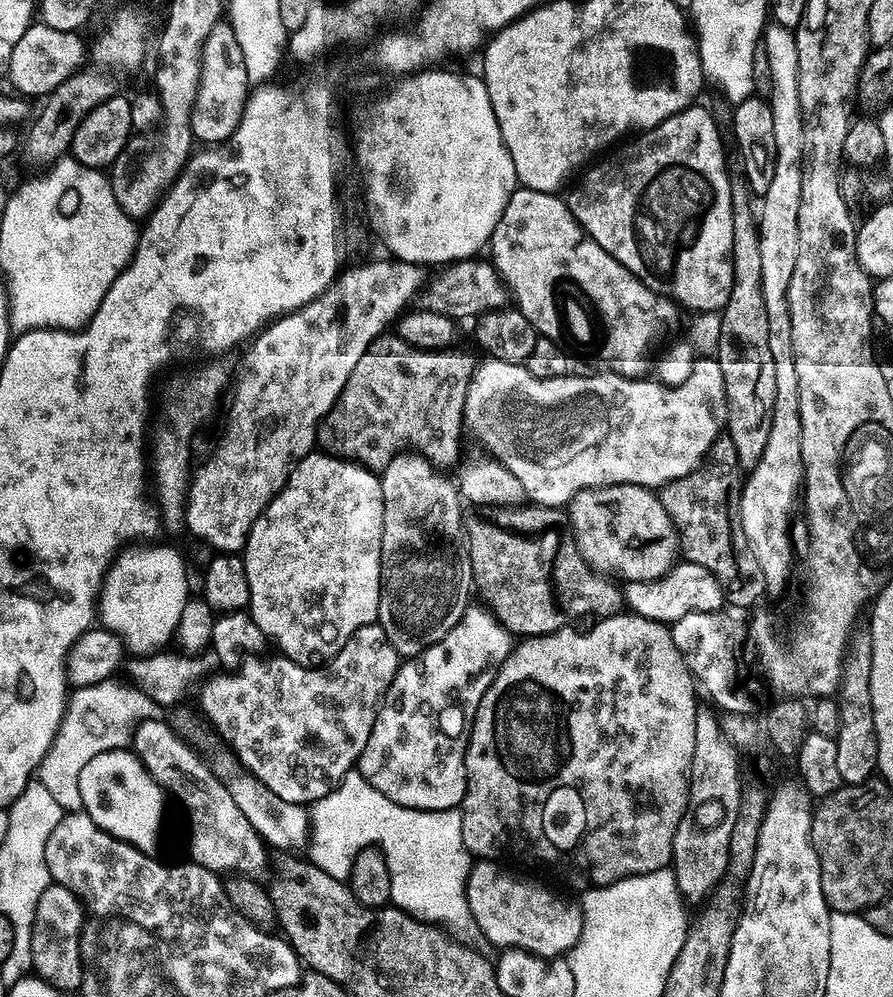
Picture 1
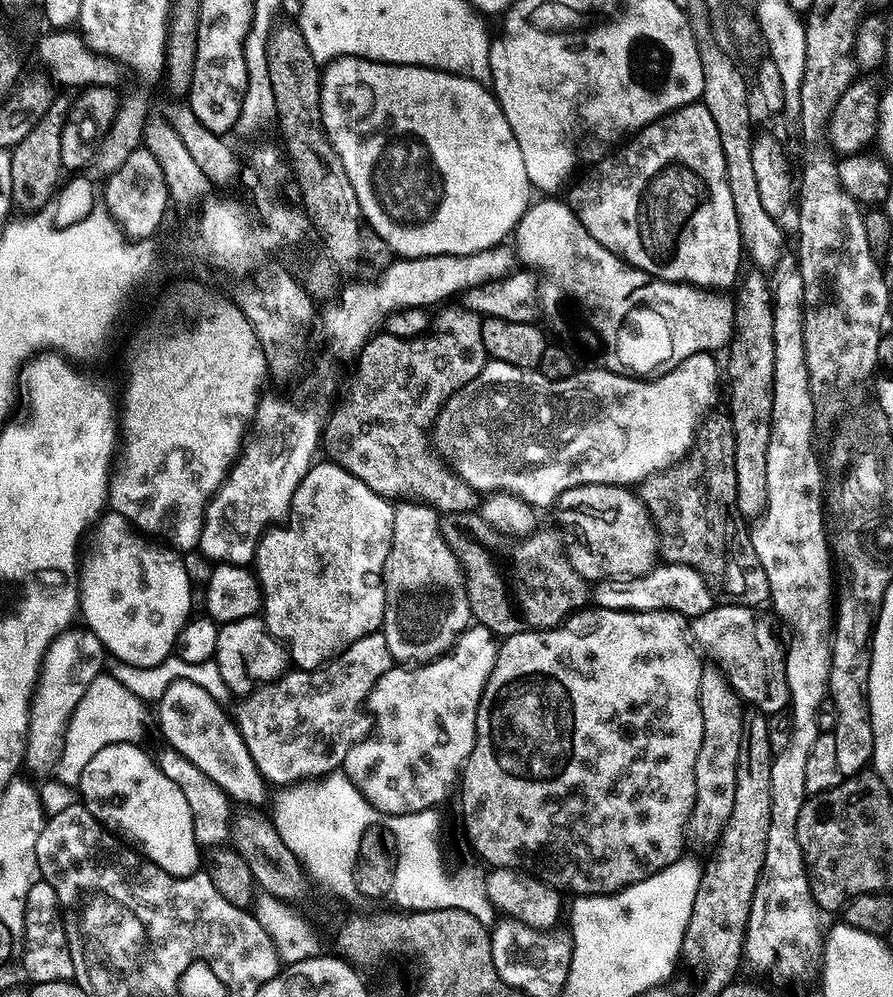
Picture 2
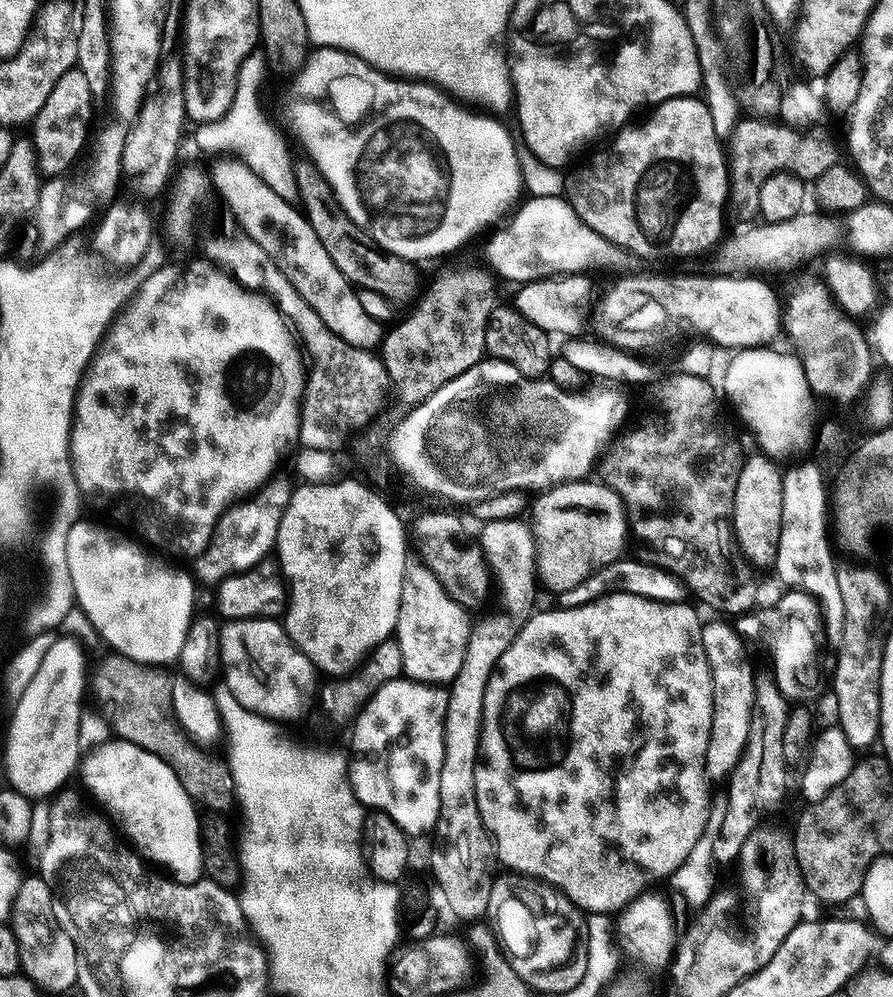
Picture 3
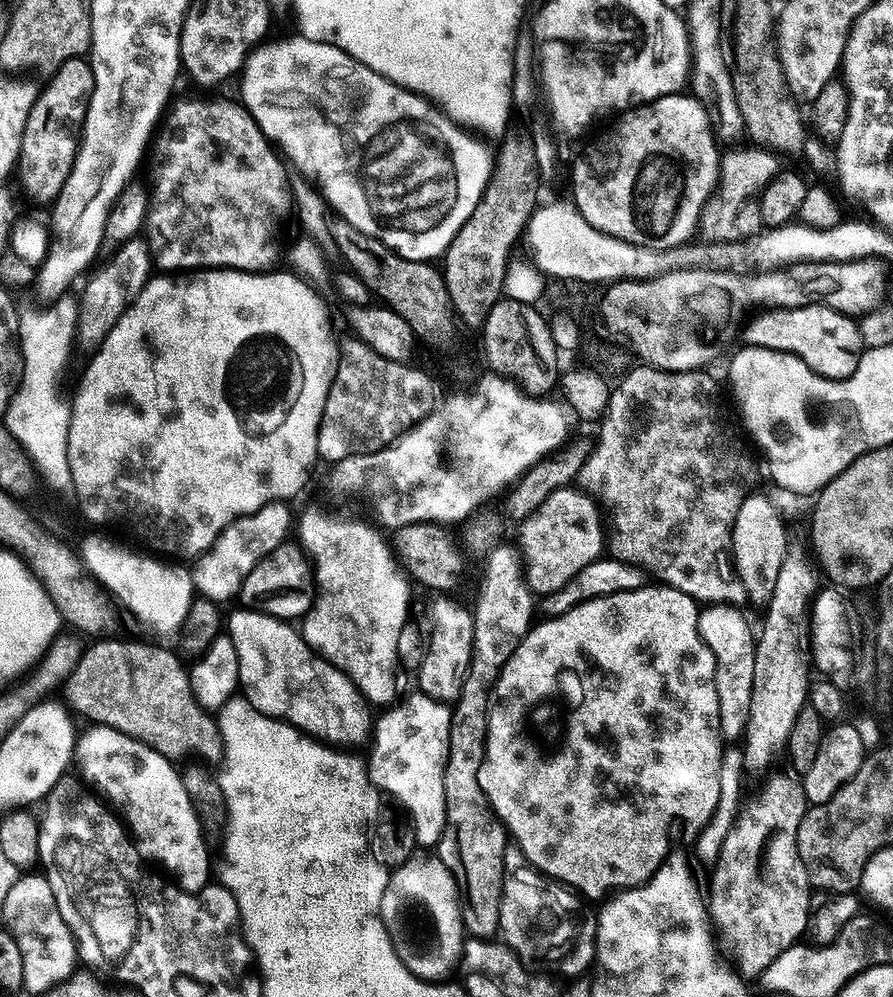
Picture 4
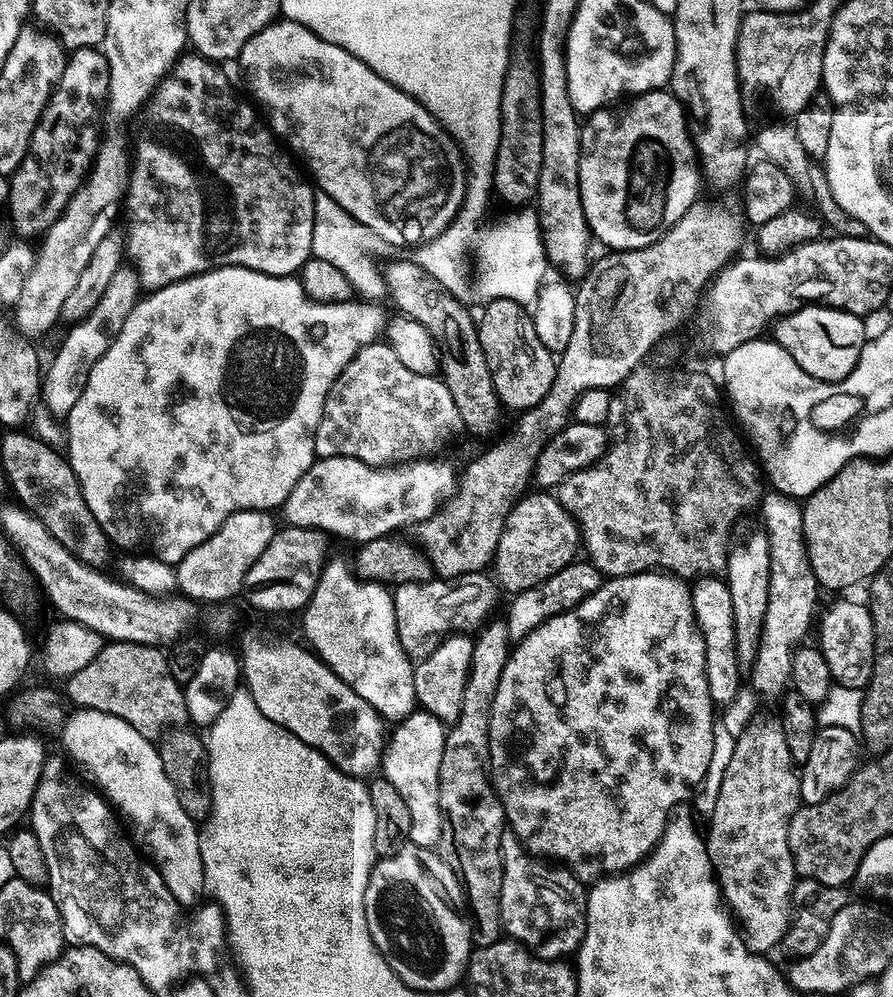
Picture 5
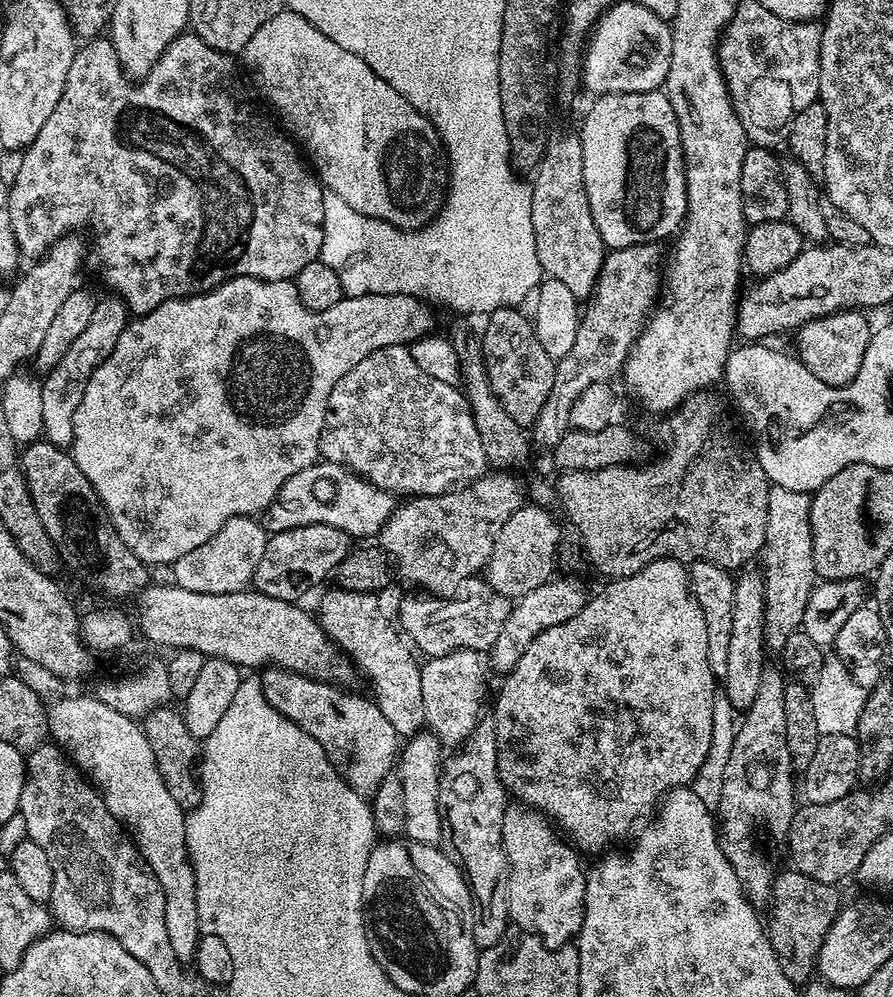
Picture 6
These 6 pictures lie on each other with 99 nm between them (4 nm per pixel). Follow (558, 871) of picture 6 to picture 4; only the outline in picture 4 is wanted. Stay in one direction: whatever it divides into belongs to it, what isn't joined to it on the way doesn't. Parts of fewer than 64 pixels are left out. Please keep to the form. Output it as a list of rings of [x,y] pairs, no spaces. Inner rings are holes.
[[[523,866],[516,873],[509,875],[504,881],[504,892],[500,896],[500,927],[499,935],[503,943],[507,944],[519,956],[523,964],[534,962],[533,972],[543,973],[552,967],[553,973],[559,974],[562,966],[566,970],[578,970],[581,963],[592,964],[596,954],[596,916],[585,901],[571,888],[533,870]]]

